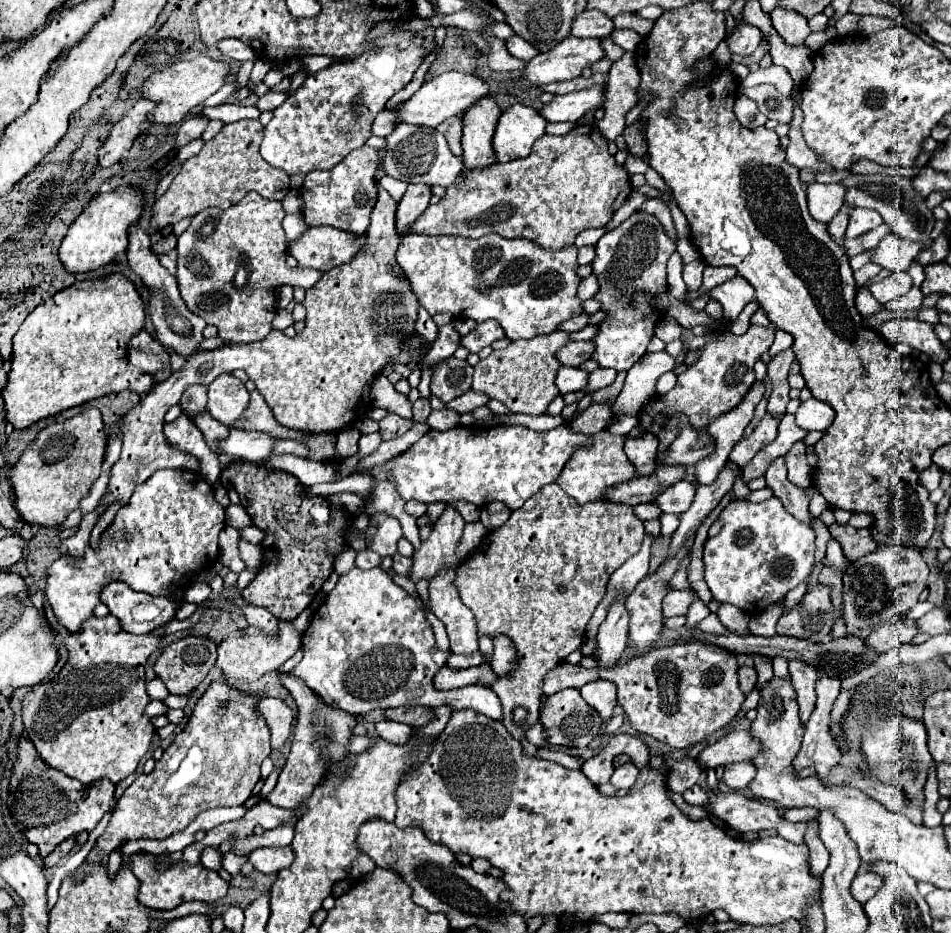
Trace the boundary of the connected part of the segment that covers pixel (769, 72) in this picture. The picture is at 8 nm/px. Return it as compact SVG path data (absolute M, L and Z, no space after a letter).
M771 65L769 69L757 69L757 71L749 73L741 83L745 87L769 83L769 85L775 85L783 95L789 95L793 89L793 79L791 79L789 71L785 67L777 67L777 65Z

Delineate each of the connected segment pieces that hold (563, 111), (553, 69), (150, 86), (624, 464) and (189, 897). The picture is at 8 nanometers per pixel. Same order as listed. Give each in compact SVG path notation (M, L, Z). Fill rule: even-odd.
M605 83L565 93L565 95L555 95L551 103L547 103L539 113L547 121L573 121L577 123L587 111L603 109L605 107Z
M565 37L547 53L535 55L523 69L523 83L529 87L543 87L555 81L571 81L583 73L585 67L601 61L605 51L601 39Z
M195 57L191 61L177 61L171 67L153 73L143 85L143 97L157 101L159 105L149 113L151 123L181 123L195 105L203 105L207 97L219 91L229 75L229 63L211 57Z
M635 425L625 435L611 435L607 429L591 435L589 447L577 447L577 451L573 451L571 459L565 463L565 467L557 479L557 485L569 497L573 497L579 505L585 505L591 501L607 501L605 493L609 491L609 487L615 487L617 483L625 483L631 477L635 477L635 465L625 455L625 441L639 439L643 435L645 435L645 431L641 431L641 425Z
M133 855L131 859L133 863L133 873L137 875L137 879L141 881L141 889L139 889L139 901L151 909L175 909L179 903L183 901L205 901L205 903L213 903L219 901L221 897L225 897L229 883L223 881L219 877L217 871L211 871L203 865L187 865L187 863L177 863L177 865L169 865L167 869L159 869L159 865L153 861L151 855L147 857L137 857Z

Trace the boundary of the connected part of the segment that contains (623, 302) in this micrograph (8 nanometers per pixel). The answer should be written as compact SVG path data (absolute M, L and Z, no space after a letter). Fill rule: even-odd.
M635 211L619 227L615 227L609 233L605 233L599 239L599 243L595 245L595 249L597 249L597 255L593 259L593 273L599 277L599 285L601 285L601 289L597 293L597 299L603 303L603 309L609 315L607 315L607 319L603 323L599 323L601 331L593 339L595 345L597 345L595 351L593 351L593 359L601 367L613 367L615 371L627 371L627 369L631 369L645 355L647 343L653 337L653 327L663 317L663 313L657 307L649 305L649 301L643 295L639 295L639 293L657 295L657 293L661 293L661 291L667 289L667 271L665 271L665 265L667 265L669 255L675 251L675 243L665 233L663 225L659 223L659 219L655 215L645 213L645 211Z

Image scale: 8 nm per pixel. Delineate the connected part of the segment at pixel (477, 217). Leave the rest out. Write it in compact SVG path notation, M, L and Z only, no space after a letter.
M577 125L563 137L543 135L527 159L511 163L497 163L485 169L463 169L455 185L447 187L447 195L437 203L429 205L421 217L417 217L407 233L425 235L459 235L479 239L489 233L501 237L525 237L537 241L541 247L559 249L575 241L575 235L585 227L603 227L615 207L619 209L631 193L629 175L607 151L607 139L597 131L595 125Z

